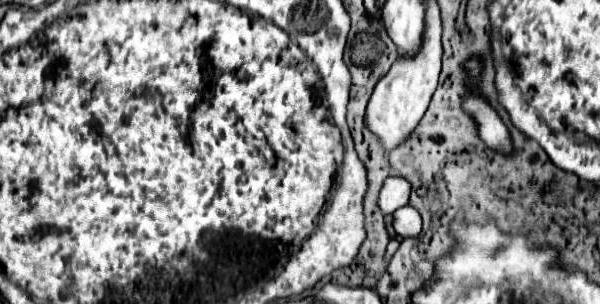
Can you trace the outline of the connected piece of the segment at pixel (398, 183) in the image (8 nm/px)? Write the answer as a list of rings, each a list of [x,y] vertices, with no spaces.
[[[390,176],[380,190],[378,204],[384,214],[392,214],[394,210],[406,206],[408,198],[410,198],[410,182],[400,176]]]

